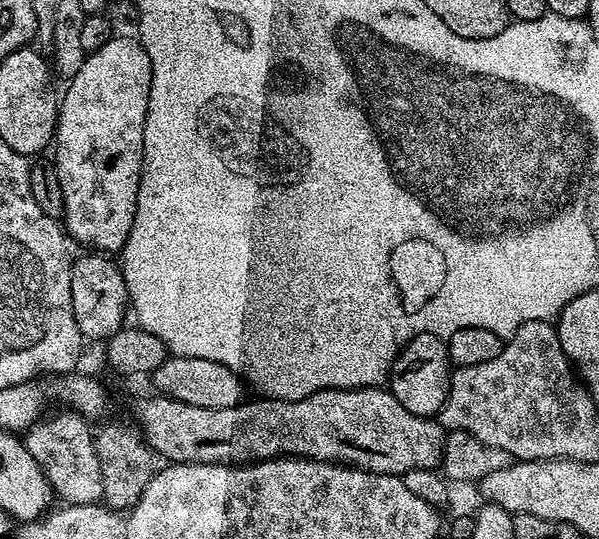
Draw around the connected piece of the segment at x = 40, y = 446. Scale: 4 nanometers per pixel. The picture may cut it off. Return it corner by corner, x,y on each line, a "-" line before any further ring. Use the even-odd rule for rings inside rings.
73,413
43,417
32,424
25,432
26,448
42,467
46,479
50,482
51,492
58,495
66,505
88,505
102,499
102,474
100,461
94,452
94,435
90,431
91,424
82,416

